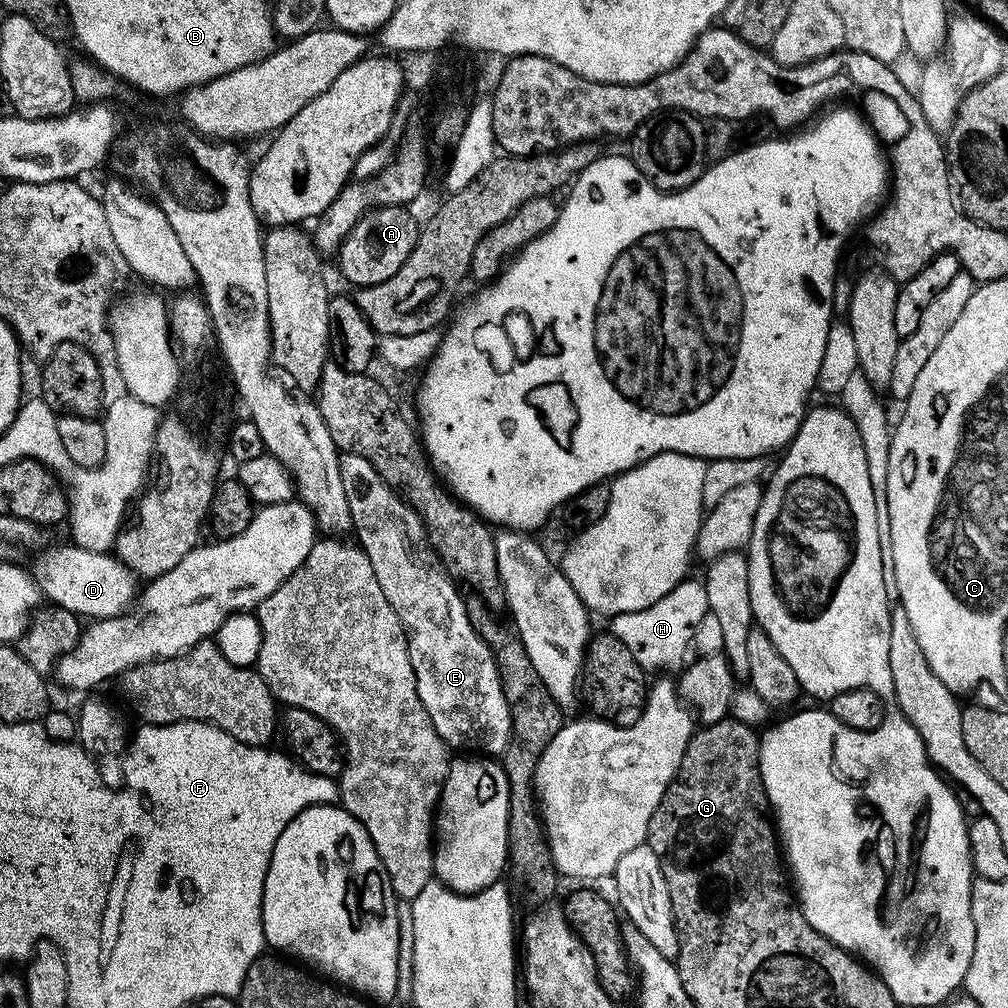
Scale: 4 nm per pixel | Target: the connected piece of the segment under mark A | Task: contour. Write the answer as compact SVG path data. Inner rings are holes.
M385 206L366 212L364 217L350 230L338 249L340 272L356 288L374 286L394 278L398 270L410 258L410 250L420 237L421 221L416 221L404 206Z

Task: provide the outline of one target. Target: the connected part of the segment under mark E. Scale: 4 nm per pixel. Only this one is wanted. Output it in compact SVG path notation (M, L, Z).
M349 452L343 453L340 469L342 487L346 489L346 503L350 505L355 543L366 554L366 558L370 558L370 566L374 566L374 578L378 578L378 586L382 586L386 602L394 606L394 614L398 614L402 622L408 639L410 666L414 666L416 675L418 698L422 698L422 706L426 706L430 722L434 722L434 730L438 730L445 744L453 749L461 748L464 751L461 753L483 754L488 758L503 757L512 737L510 710L506 694L502 694L502 682L498 678L492 651L474 630L464 605L465 597L460 596L461 589L445 572L440 557L428 540L419 515L411 505L405 503L398 491L382 480L378 470L374 470L374 466L366 462L366 458Z

